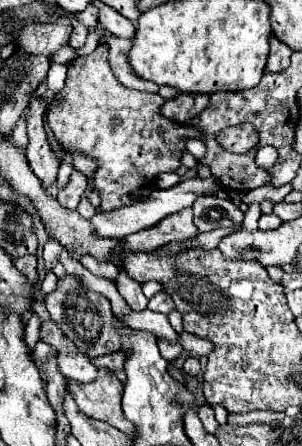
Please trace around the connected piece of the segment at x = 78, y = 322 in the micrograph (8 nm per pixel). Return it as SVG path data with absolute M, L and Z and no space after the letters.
M66 272L64 278L58 278L56 290L44 296L44 304L50 312L50 318L58 324L64 336L72 340L86 356L96 358L120 350L120 334L114 330L114 314L110 302L102 294L84 288L80 276Z

